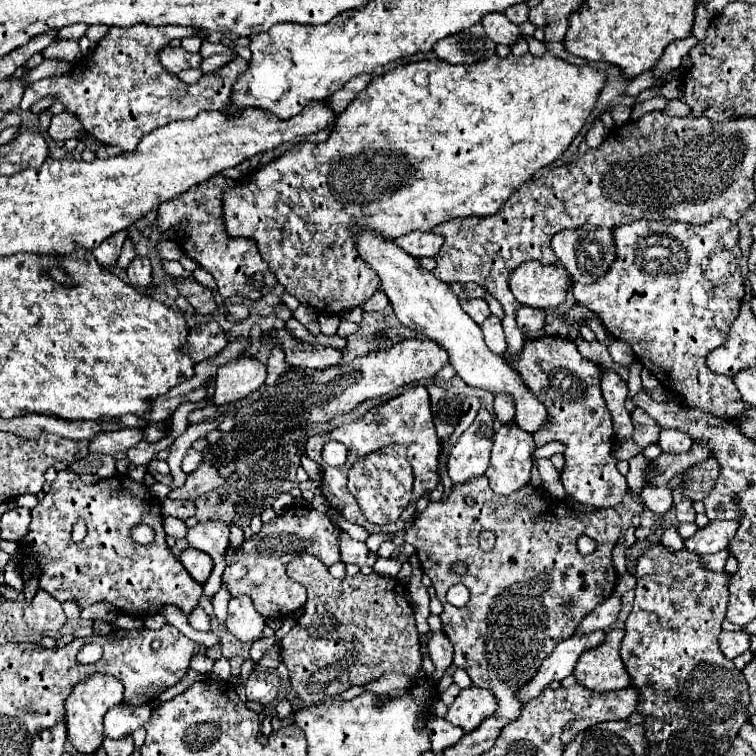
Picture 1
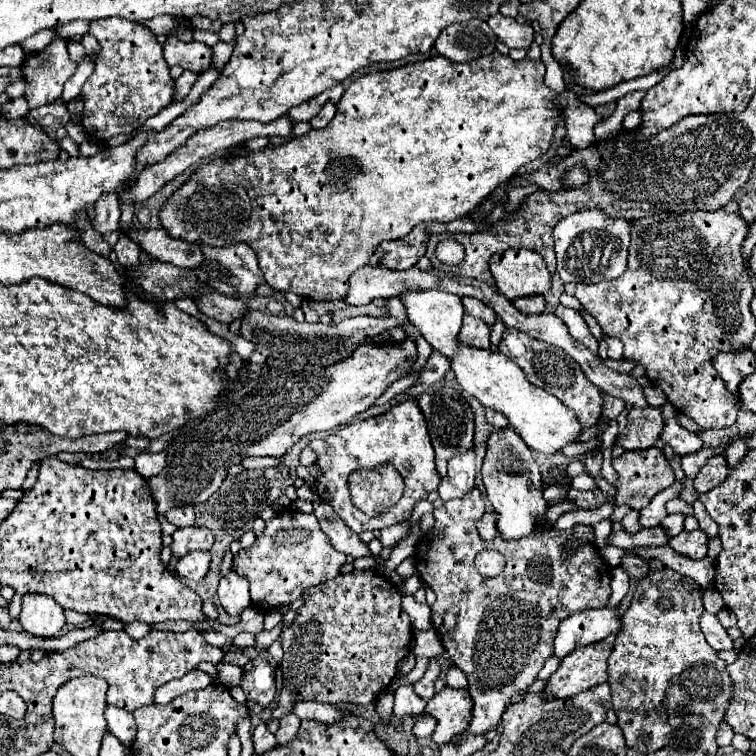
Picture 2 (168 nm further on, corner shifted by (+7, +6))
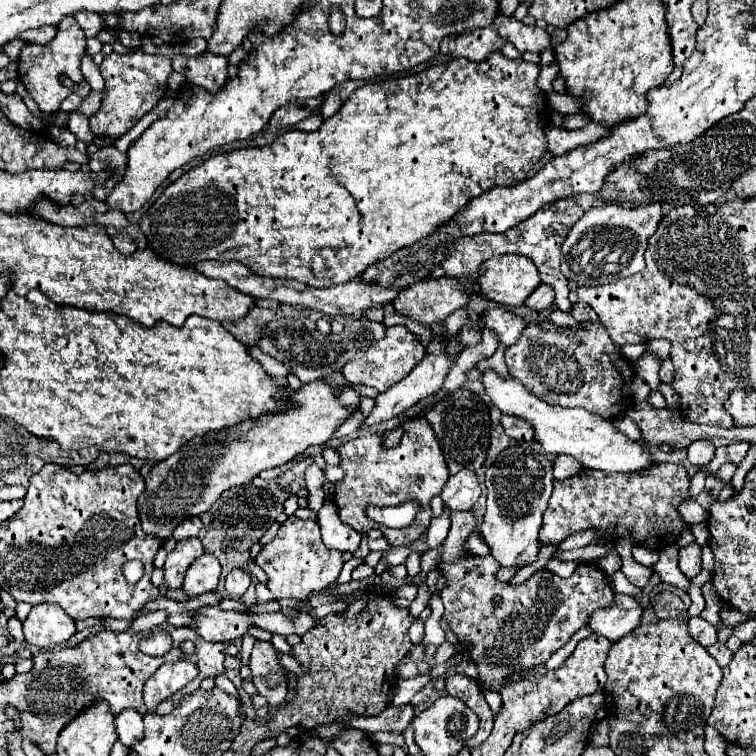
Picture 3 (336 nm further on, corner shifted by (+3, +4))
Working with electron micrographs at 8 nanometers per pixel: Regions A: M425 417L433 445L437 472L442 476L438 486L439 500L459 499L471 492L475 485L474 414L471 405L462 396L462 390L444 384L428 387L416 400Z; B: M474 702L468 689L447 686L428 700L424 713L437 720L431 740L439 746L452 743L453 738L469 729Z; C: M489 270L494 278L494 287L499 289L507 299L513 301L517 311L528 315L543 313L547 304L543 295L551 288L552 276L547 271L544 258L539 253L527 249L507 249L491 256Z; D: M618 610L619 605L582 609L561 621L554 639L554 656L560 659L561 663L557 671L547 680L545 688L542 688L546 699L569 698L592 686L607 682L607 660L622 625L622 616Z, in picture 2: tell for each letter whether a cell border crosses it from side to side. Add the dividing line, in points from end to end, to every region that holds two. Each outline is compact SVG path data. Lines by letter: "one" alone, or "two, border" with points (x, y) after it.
A: two, border (472, 450), (467, 450), (451, 458), (447, 462), (447, 470), (442, 477)
B: one
C: two, border (542, 295), (535, 293), (512, 300)
D: two, border (615, 635), (610, 633), (599, 641), (581, 645), (560, 659)

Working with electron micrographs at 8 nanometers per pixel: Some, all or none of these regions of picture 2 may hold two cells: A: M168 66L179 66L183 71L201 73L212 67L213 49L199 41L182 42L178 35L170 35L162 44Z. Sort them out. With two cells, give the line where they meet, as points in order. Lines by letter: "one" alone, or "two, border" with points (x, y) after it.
A: one

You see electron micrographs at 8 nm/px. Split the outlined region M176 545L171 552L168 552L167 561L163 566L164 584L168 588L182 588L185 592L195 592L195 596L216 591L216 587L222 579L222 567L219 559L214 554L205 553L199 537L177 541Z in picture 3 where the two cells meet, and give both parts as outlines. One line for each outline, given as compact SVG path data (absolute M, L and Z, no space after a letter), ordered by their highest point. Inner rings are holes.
M199 537L177 541L176 545L171 552L168 552L167 561L163 566L164 584L173 589L182 588L185 571L189 569L194 560L205 554Z
M205 553L194 560L185 571L182 589L185 592L195 592L195 596L205 592L216 591L222 579L222 567L214 554Z

